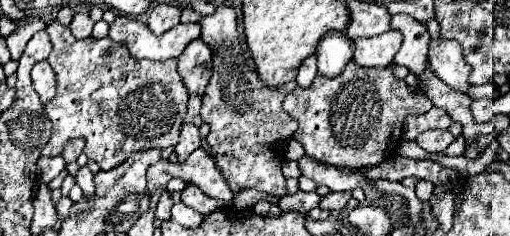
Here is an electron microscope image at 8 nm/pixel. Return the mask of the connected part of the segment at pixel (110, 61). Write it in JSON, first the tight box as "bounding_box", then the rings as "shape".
{"bounding_box":[43,21,189,169],"shape":[[[53,21],[49,23],[47,27],[47,33],[49,33],[49,39],[53,43],[53,51],[49,55],[49,65],[53,65],[55,73],[57,73],[57,95],[55,99],[51,99],[47,105],[45,105],[45,113],[49,115],[51,123],[53,123],[53,133],[51,133],[51,139],[47,141],[47,145],[43,147],[43,155],[47,157],[55,157],[55,155],[61,155],[63,151],[63,145],[69,141],[69,137],[83,137],[87,143],[85,143],[85,155],[95,161],[101,169],[113,169],[117,165],[121,165],[123,161],[129,159],[131,153],[135,151],[145,151],[145,149],[167,149],[167,147],[175,147],[179,143],[179,131],[181,131],[181,125],[183,125],[183,119],[187,115],[187,105],[189,105],[189,91],[185,89],[179,73],[177,73],[177,59],[169,59],[169,61],[139,61],[139,59],[133,59],[133,55],[119,43],[111,41],[109,37],[105,39],[95,39],[95,37],[87,37],[87,39],[75,39],[71,29],[61,25],[59,21]]]}

